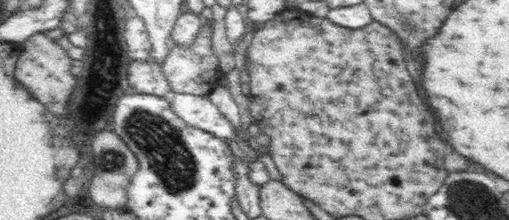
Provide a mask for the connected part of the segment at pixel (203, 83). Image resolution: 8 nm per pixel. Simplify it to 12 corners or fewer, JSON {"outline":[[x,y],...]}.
{"outline":[[203,26],[174,45],[161,71],[176,93],[207,96],[221,84],[221,54]]}

